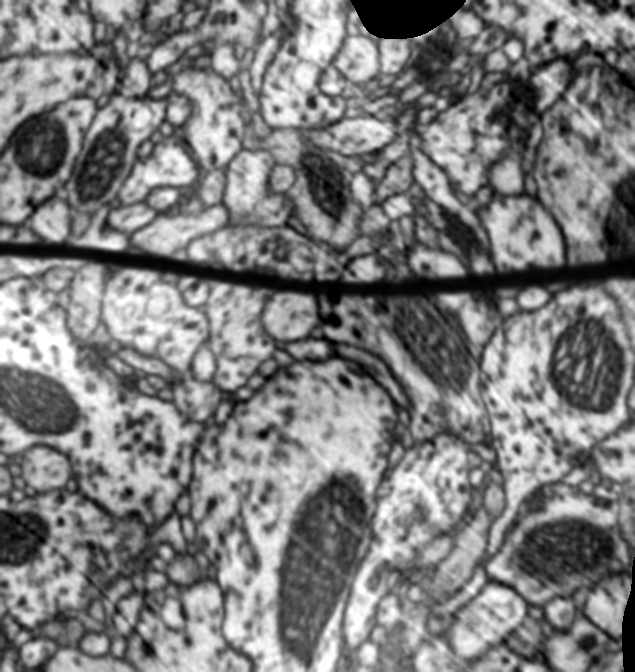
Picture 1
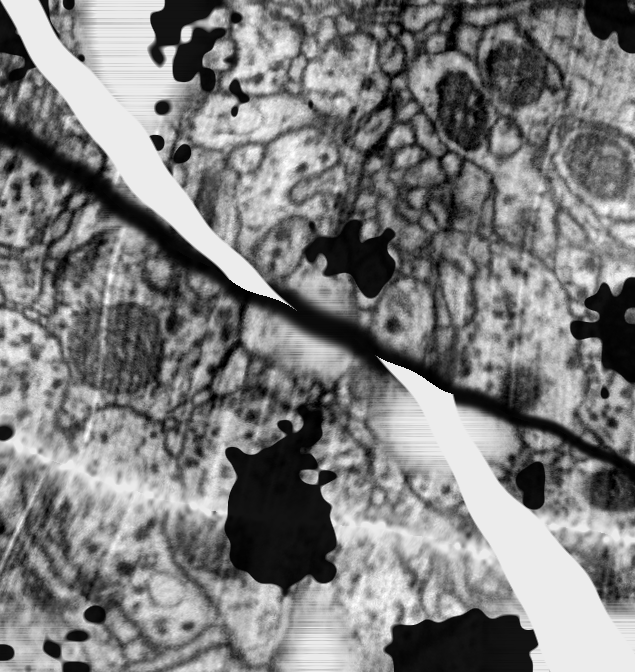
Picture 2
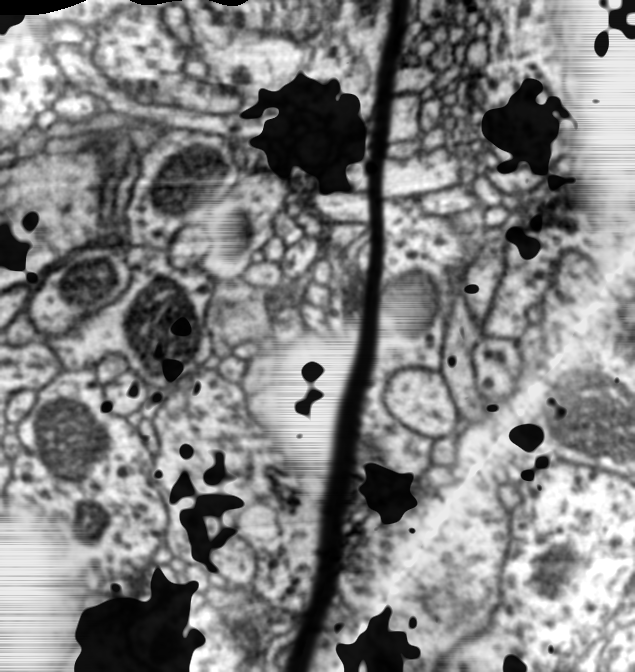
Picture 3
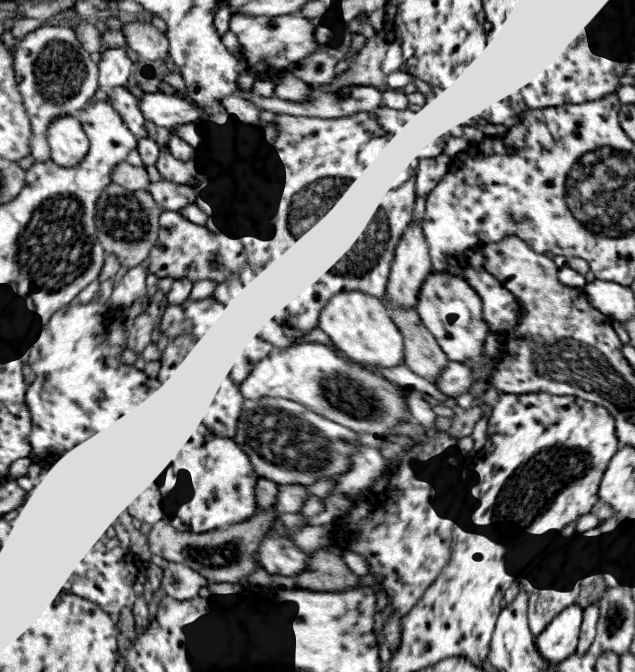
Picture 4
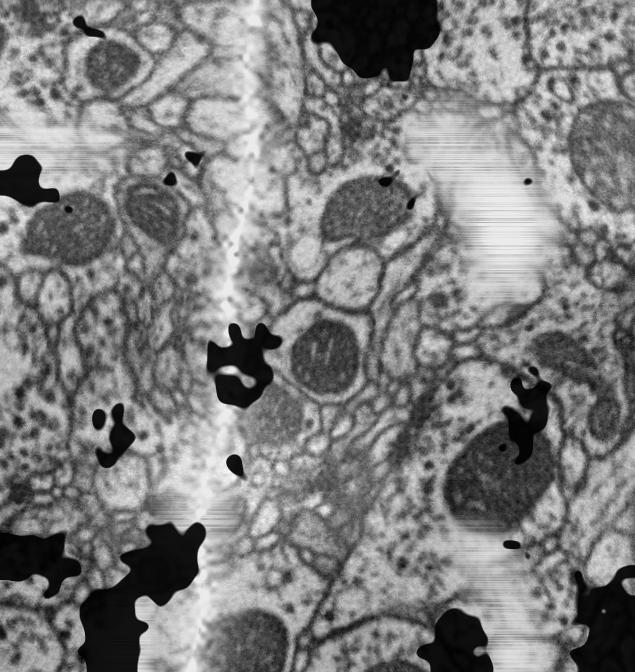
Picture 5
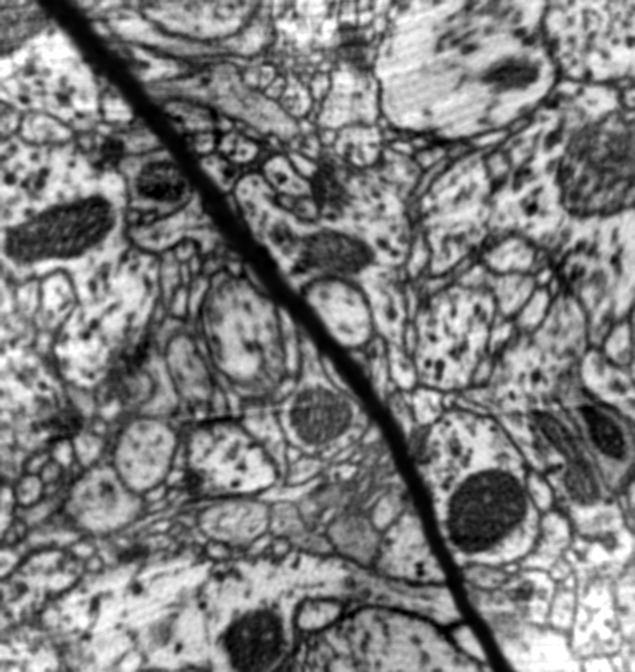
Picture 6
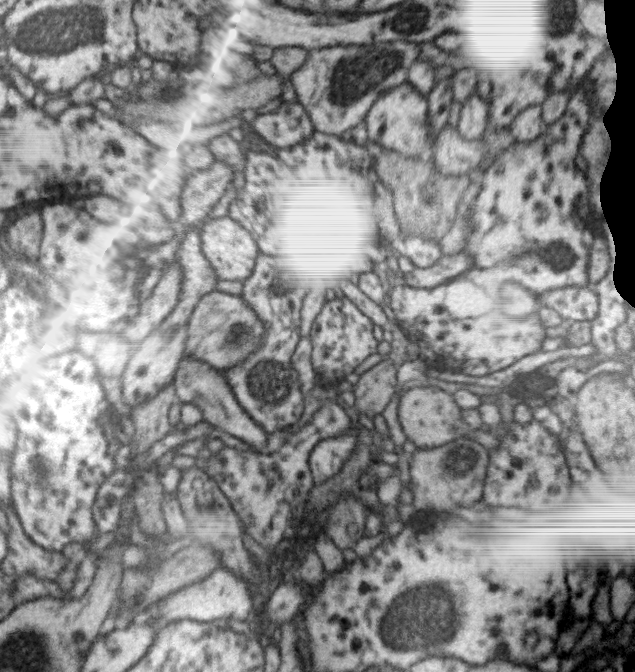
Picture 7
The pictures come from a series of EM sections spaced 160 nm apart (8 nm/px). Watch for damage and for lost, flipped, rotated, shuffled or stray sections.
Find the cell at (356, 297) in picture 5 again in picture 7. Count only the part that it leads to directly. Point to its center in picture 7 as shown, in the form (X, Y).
(231, 247)

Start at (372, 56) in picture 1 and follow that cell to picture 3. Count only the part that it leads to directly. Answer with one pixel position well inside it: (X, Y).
(403, 81)

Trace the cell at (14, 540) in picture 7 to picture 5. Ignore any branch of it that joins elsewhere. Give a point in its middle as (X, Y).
(608, 484)

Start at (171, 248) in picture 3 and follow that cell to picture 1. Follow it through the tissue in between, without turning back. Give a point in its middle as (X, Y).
(51, 220)

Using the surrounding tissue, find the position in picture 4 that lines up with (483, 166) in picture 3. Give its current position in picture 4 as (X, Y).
(407, 86)

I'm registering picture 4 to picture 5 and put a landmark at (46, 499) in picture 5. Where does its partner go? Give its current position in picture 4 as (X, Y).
(20, 478)

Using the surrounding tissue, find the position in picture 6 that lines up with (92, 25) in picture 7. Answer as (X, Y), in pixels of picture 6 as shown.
(431, 84)

